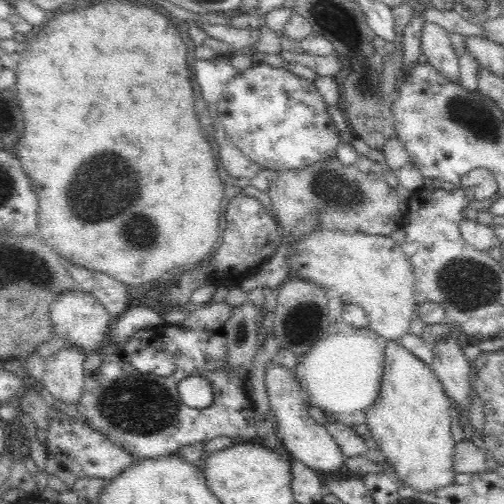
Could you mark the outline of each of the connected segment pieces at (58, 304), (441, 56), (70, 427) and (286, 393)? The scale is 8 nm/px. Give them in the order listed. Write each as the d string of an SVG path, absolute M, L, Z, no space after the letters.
M77 288L74 291L60 292L56 299L50 306L50 319L56 334L64 337L70 345L81 347L86 352L94 352L100 346L107 344L112 319L96 298L89 292L80 291L80 288Z
M424 23L421 49L427 62L438 69L440 75L460 83L459 54L451 46L449 33L436 23Z
M48 408L48 411L50 414L48 414L46 430L47 454L54 456L62 468L69 470L76 478L96 477L103 478L105 481L112 480L132 464L134 458L129 452L84 423L84 419L72 418L58 408Z
M270 364L266 369L265 384L271 413L275 416L277 435L282 438L281 442L289 455L318 474L338 474L345 457L327 428L308 415L308 406L302 399L301 388L292 369Z

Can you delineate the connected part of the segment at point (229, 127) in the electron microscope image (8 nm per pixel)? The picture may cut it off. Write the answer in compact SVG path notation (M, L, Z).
M255 63L251 68L238 71L226 84L221 99L217 102L216 113L229 135L232 144L252 162L264 169L298 170L320 161L336 157L336 147L340 144L338 127L326 111L326 101L314 82L300 77L288 69Z

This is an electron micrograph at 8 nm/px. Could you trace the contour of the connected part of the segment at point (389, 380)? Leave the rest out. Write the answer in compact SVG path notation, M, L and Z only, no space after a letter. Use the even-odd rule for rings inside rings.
M388 341L385 346L384 353L384 368L382 374L382 386L380 386L380 394L374 401L374 404L370 408L366 409L366 424L370 429L370 433L374 440L377 442L377 448L382 455L386 457L386 464L388 468L394 468L393 472L403 483L410 485L410 487L418 489L420 492L432 492L437 488L442 488L453 483L454 476L456 475L453 471L453 456L455 453L455 442L450 432L450 424L452 424L453 407L451 406L450 399L444 393L444 388L440 383L440 380L434 375L434 371L430 365L426 364L420 358L410 353L408 349L404 347L404 344L399 341Z

